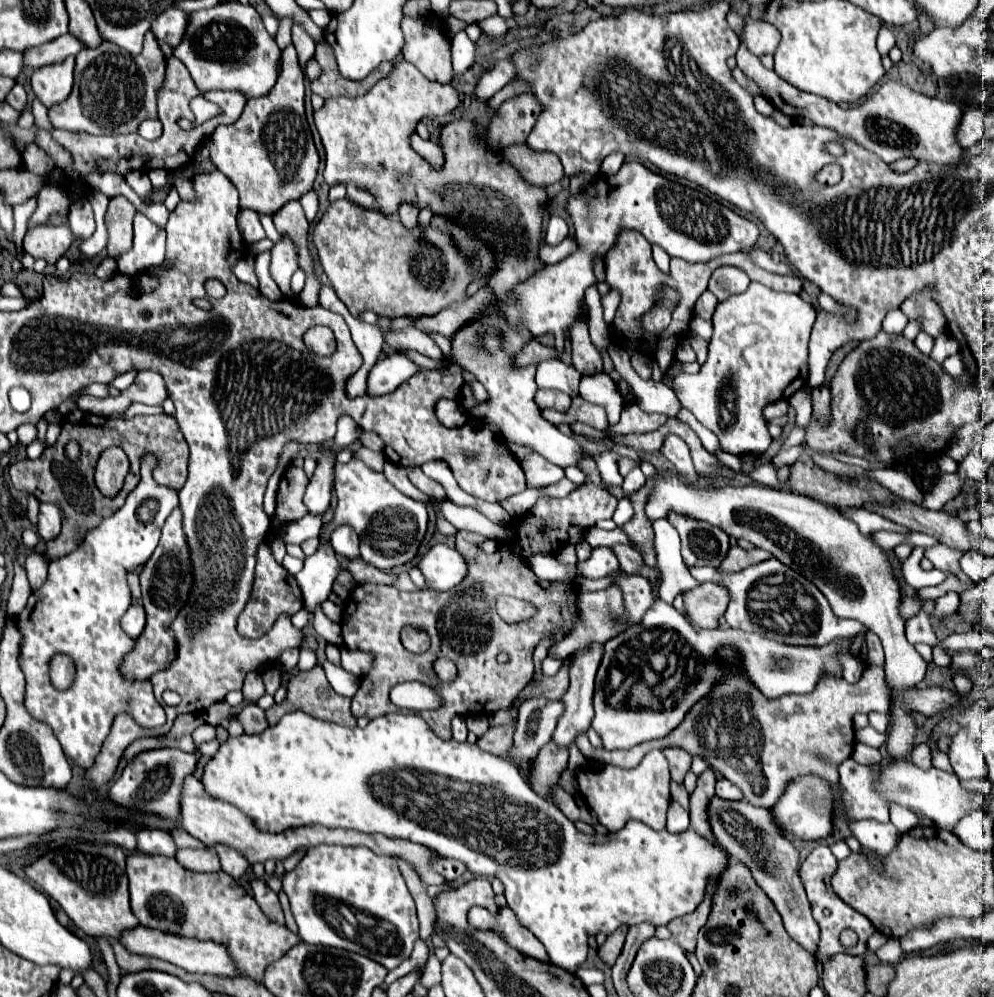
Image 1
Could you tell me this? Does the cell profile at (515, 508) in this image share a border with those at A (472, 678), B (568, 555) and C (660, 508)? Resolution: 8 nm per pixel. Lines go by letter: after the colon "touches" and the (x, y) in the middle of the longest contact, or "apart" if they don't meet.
A: touches (530, 507)
B: apart
C: apart

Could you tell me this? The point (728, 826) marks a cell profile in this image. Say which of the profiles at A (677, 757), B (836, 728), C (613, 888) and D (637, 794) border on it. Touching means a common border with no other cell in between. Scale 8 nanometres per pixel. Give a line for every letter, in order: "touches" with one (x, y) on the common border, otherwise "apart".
A: apart
B: touches (756, 805)
C: touches (725, 849)
D: apart

